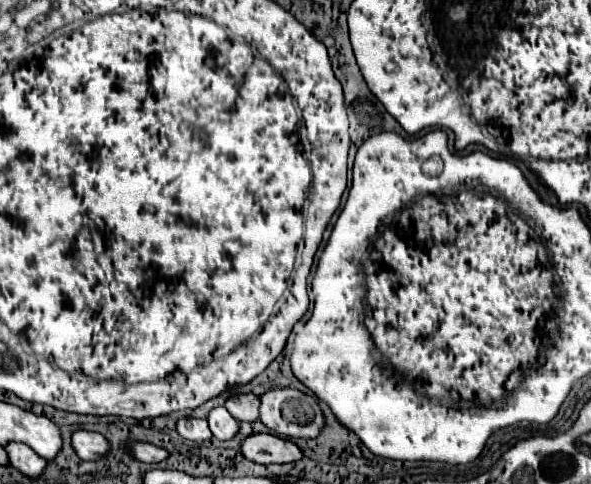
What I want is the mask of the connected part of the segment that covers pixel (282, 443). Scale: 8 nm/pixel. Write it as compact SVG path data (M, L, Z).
M253 433L243 441L243 455L255 463L293 463L303 457L301 449L289 441L271 433Z

